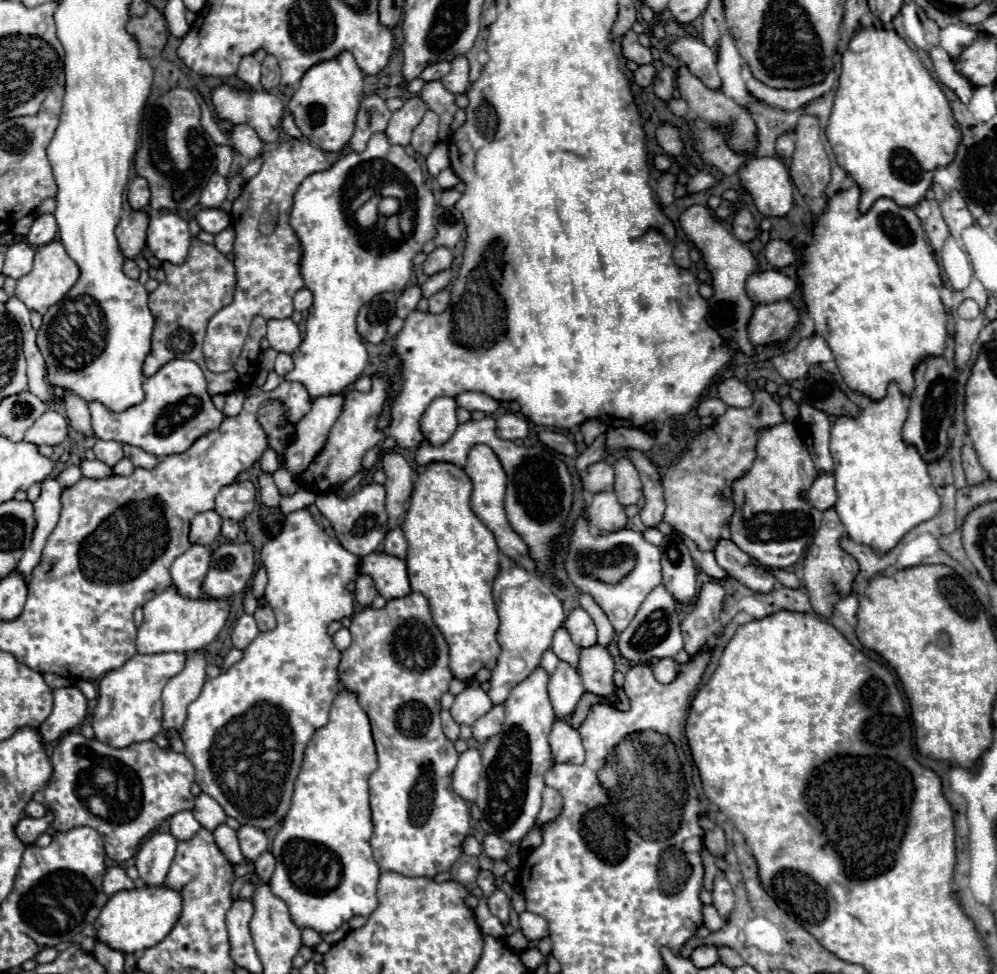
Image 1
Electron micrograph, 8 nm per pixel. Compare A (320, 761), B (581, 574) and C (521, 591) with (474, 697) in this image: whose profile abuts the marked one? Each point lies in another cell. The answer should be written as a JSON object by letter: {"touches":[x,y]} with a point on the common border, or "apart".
{"A":"apart","B":"apart","C":{"touches":[490,698]}}

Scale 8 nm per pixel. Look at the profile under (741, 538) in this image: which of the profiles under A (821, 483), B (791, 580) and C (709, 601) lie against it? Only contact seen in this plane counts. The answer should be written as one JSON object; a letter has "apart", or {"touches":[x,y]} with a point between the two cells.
{"A":{"touches":[808,490]},"B":{"touches":[768,566]},"C":"apart"}

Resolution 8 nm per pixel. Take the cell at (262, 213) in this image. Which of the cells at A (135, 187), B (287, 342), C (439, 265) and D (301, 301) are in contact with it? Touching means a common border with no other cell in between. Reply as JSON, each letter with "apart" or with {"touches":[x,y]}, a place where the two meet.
{"A":"apart","B":{"touches":[278,318]},"C":"apart","D":{"touches":[293,297]}}

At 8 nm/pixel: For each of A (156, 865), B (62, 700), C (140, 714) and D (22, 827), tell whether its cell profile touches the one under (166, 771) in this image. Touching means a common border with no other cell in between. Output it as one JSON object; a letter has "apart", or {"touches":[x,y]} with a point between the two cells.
{"A":{"touches":[142,842]},"B":{"touches":[64,734]},"C":{"touches":[121,747]},"D":{"touches":[52,816]}}

